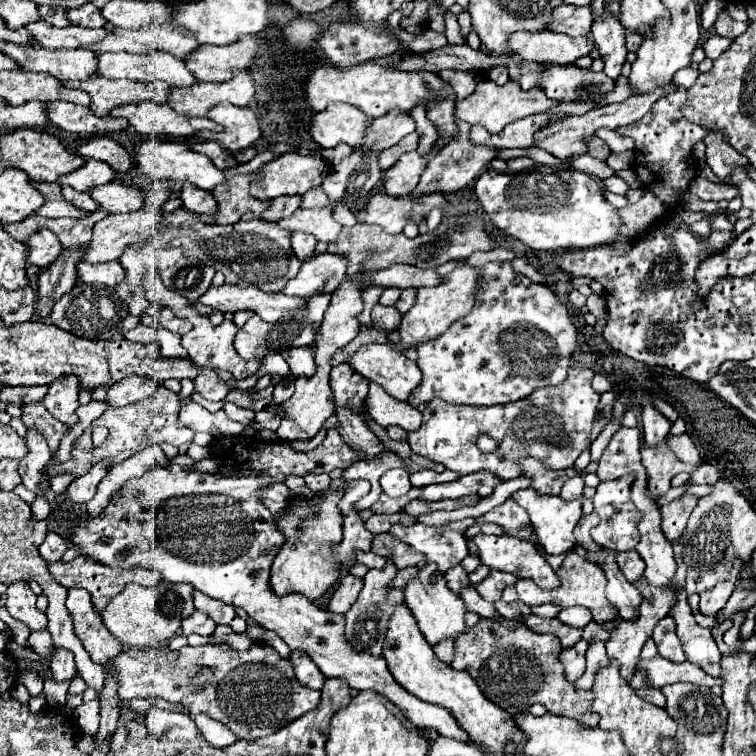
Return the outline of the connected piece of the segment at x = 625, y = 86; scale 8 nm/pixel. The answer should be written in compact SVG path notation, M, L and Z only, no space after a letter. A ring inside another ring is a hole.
M620 76L620 80L616 80L616 88L604 98L604 102L608 102L608 104L610 102L622 102L624 98L632 96L632 92L634 92L634 88L632 88L628 76Z

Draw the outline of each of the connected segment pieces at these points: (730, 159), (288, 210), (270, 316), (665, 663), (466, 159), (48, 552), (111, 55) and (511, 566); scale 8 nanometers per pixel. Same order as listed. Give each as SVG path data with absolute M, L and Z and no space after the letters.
M706 132L704 136L704 144L706 144L706 164L712 168L712 172L722 178L728 180L730 172L738 166L748 166L748 160L744 160L744 156L736 154L728 140L724 140L724 136L720 136L720 132Z
M280 196L272 200L272 206L262 214L262 220L278 222L282 218L288 218L294 214L294 210L300 208L300 196Z
M232 284L210 286L206 294L198 298L200 304L220 310L220 312L240 312L240 310L254 310L262 320L276 322L284 314L302 312L306 308L304 298L278 294L266 294L260 288L240 288Z
M656 656L652 660L640 660L638 668L648 672L648 682L654 688L662 688L662 686L674 684L674 682L690 682L690 684L708 686L708 688L712 688L716 684L718 686L724 684L722 678L708 676L702 668L696 668L688 660L682 662L682 664L676 664L676 662L670 662L666 658L662 658L662 656Z
M456 120L456 126L458 126L456 140L450 140L450 144L444 146L444 152L438 152L432 160L428 160L428 168L424 170L424 176L420 176L420 182L418 182L416 190L412 192L414 196L432 194L432 192L450 194L450 192L462 190L470 182L474 182L480 176L480 172L486 170L490 166L490 162L498 156L500 150L496 150L496 148L472 144L472 140L470 140L470 124L464 124L462 120Z
M48 532L46 540L40 544L40 556L50 564L58 562L66 550L68 550L68 546L66 546L64 538L56 532Z
M104 52L98 54L96 74L104 78L128 78L134 82L162 80L168 86L192 86L196 82L196 78L188 72L186 64L180 58L166 52Z
M478 534L472 538L472 542L478 546L478 556L482 564L486 564L488 568L510 572L516 578L530 578L546 590L558 588L560 580L556 572L528 540Z

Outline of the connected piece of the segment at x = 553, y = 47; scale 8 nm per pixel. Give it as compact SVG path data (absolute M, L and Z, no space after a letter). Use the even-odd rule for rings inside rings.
M514 32L508 44L512 48L510 56L554 64L570 64L594 50L586 36L572 38L556 32Z

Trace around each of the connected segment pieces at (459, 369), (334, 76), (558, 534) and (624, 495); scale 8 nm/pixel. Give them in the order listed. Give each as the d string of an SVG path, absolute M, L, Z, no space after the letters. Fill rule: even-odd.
M490 262L480 269L484 288L476 292L476 304L468 316L454 322L450 330L434 342L418 348L418 368L422 370L424 380L408 400L412 406L434 398L472 406L512 404L516 400L524 400L524 396L532 394L536 388L556 386L568 376L572 354L578 348L578 330L570 320L568 308L548 286L536 284L524 274L514 272L510 262Z
M376 62L356 64L352 68L320 66L308 78L306 98L308 98L308 104L314 112L322 112L332 102L344 102L344 104L354 104L356 108L360 108L370 118L378 118L378 116L384 116L392 108L400 108L404 112L410 112L420 98L428 100L430 92L428 92L428 86L424 82L428 82L430 88L440 96L444 96L450 90L450 88L440 88L442 80L436 74L400 72L400 70L390 70L386 66L380 66Z
M534 488L518 490L512 496L530 516L534 530L540 538L540 544L548 554L564 554L574 548L574 528L582 516L582 502L580 500L562 500L560 496L540 496Z
M632 476L600 482L600 486L596 488L596 496L594 496L594 510L600 514L600 524L592 530L594 542L598 546L614 550L614 552L626 552L638 544L640 510L632 504Z

